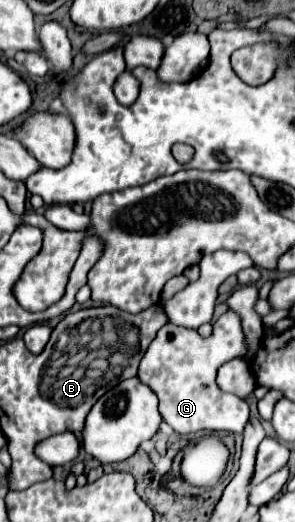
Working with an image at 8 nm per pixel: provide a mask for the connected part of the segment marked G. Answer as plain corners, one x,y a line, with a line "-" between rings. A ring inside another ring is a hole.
226,311
212,325
212,335
208,339
200,337
194,329
168,323
164,329
160,329
144,353
138,369
138,379
158,395
158,411
174,431
196,433
208,429
242,433
250,417
247,402
238,399
236,395
224,393
216,385
216,371
226,361
246,355
246,351
248,349
244,343
240,319
232,311

